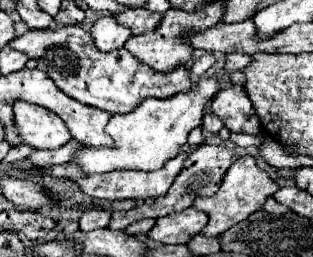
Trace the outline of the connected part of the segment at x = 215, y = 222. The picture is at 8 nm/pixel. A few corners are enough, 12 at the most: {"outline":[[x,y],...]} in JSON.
{"outline":[[238,158],[214,196],[196,198],[208,212],[204,236],[220,236],[262,210],[280,186]]}

